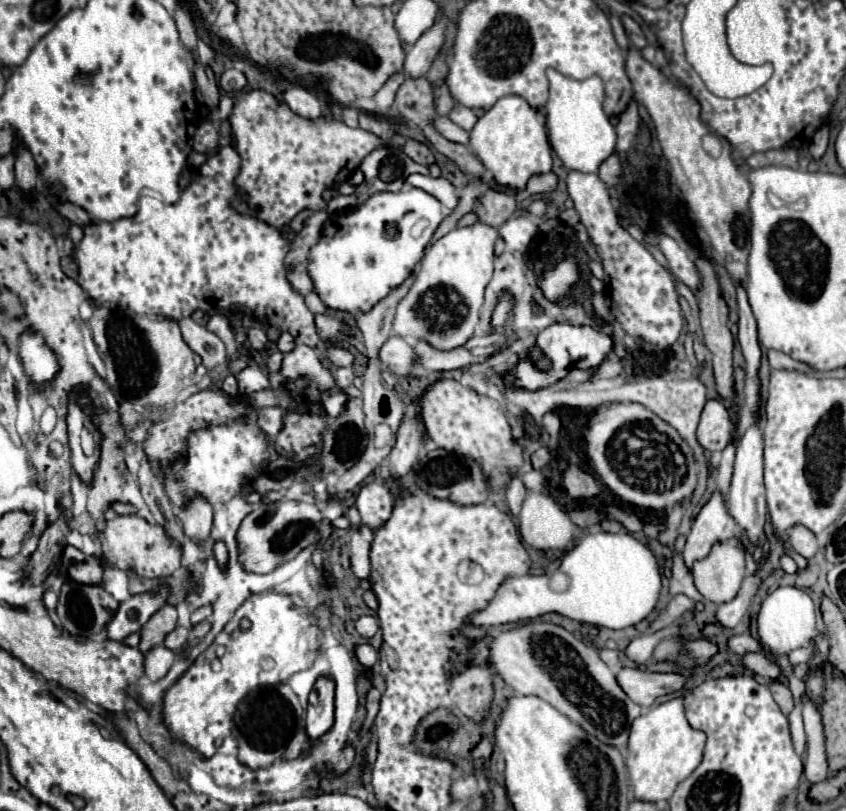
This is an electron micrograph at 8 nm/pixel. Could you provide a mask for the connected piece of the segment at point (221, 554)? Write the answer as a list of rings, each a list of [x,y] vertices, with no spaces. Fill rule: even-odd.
[[[220,538],[212,540],[212,556],[220,564],[220,568],[228,566],[228,548],[226,548],[226,544]]]

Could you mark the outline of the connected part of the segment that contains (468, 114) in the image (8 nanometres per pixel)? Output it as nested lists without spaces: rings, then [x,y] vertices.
[[[456,104],[452,110],[450,110],[450,114],[448,114],[448,118],[454,122],[454,124],[458,124],[460,128],[464,128],[464,130],[472,130],[472,126],[476,124],[476,114],[474,114],[474,110],[470,110],[470,108],[466,108],[466,106],[460,106],[460,104]]]

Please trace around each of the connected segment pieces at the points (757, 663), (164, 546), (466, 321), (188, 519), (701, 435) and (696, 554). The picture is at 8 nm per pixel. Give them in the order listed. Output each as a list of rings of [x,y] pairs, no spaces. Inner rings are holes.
[[[748,652],[740,658],[740,662],[744,664],[744,668],[750,668],[754,674],[760,674],[760,676],[766,676],[766,678],[772,678],[772,680],[776,680],[778,674],[780,674],[778,664],[768,660],[760,652]]]
[[[116,516],[96,536],[102,544],[104,566],[116,566],[140,578],[168,578],[180,568],[182,550],[170,542],[162,526],[152,526],[140,516]]]
[[[476,222],[466,228],[454,228],[438,238],[428,250],[416,272],[414,284],[400,300],[392,330],[404,336],[426,340],[436,350],[452,350],[464,346],[478,324],[478,314],[484,304],[484,290],[494,272],[494,242],[498,230]]]
[[[192,496],[184,508],[178,508],[178,518],[182,522],[184,534],[198,542],[198,548],[204,548],[210,542],[210,534],[214,528],[212,522],[212,506],[204,496]]]
[[[722,400],[706,402],[700,422],[698,422],[696,436],[698,436],[698,442],[702,444],[702,448],[706,448],[710,452],[726,448],[726,444],[732,438],[732,420],[730,420],[730,412]]]
[[[714,492],[712,498],[704,504],[700,514],[694,520],[694,526],[686,538],[686,548],[682,552],[682,560],[692,570],[696,560],[708,556],[716,542],[726,542],[736,538],[738,526],[726,510],[726,500],[720,492]]]

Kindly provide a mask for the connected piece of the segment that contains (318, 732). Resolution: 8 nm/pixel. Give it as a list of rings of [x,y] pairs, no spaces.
[[[318,678],[308,698],[306,734],[310,740],[320,740],[334,724],[334,682]]]

